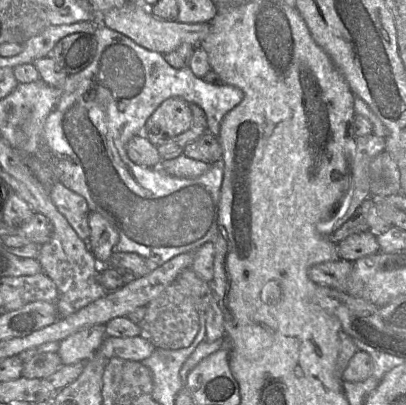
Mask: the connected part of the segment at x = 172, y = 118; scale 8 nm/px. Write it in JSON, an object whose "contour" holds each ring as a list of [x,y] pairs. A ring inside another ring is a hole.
{"contour":[[[170,97],[148,118],[143,134],[157,147],[189,130],[192,125],[190,104],[180,97]]]}

